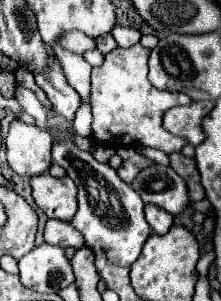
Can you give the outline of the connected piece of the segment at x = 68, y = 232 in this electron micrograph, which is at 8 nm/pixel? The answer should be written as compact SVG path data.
M49 219L45 225L45 241L49 245L57 247L83 247L85 239L83 235L69 223L69 221L59 221L59 219Z

